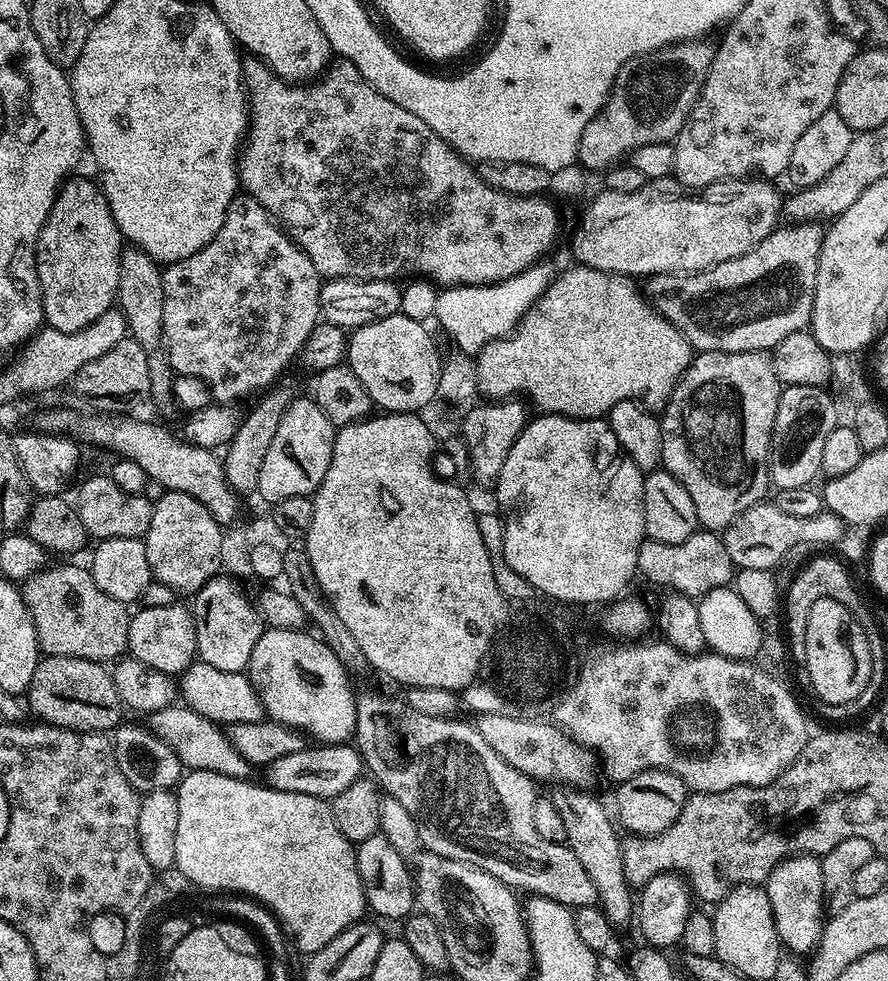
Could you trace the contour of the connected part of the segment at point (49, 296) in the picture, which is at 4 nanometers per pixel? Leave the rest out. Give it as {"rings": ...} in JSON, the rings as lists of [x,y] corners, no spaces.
{"rings":[[[70,178],[60,187],[36,243],[36,273],[47,327],[78,332],[117,303],[122,237],[97,181]]]}

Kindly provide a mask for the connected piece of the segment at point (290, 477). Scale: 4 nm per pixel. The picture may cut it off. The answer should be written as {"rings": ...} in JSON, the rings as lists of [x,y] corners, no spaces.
{"rings":[[[311,398],[293,400],[282,416],[282,423],[274,434],[274,442],[270,442],[270,451],[258,474],[258,491],[262,498],[273,505],[284,498],[312,496],[322,478],[326,478],[336,434],[337,429]]]}

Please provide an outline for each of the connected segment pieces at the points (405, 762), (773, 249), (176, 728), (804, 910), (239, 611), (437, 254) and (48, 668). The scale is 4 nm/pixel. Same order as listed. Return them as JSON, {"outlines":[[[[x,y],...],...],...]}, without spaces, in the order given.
{"outlines":[[[[361,691],[356,697],[354,746],[360,751],[365,769],[382,789],[383,795],[402,802],[410,818],[414,818],[420,843],[427,851],[460,860],[463,864],[473,864],[513,890],[544,896],[573,910],[597,903],[594,882],[590,882],[590,874],[586,874],[582,862],[574,858],[567,843],[555,844],[544,840],[534,826],[537,781],[524,772],[514,770],[514,766],[507,764],[493,748],[486,746],[486,738],[482,738],[471,723],[463,724],[457,718],[442,716],[407,715],[391,720],[384,713],[384,700],[378,693]]],[[[799,223],[794,228],[777,227],[775,232],[770,233],[762,243],[754,250],[742,254],[738,258],[730,258],[726,262],[716,264],[704,272],[689,272],[687,274],[677,274],[674,272],[661,272],[654,276],[647,277],[648,292],[646,288],[646,299],[660,315],[666,317],[671,324],[688,339],[688,343],[693,349],[700,352],[764,352],[776,347],[782,338],[786,338],[795,332],[803,332],[811,325],[812,307],[814,306],[814,294],[816,293],[816,283],[818,282],[818,266],[820,265],[820,245],[822,243],[821,229],[816,229],[815,225],[809,223]]],[[[187,706],[163,708],[151,713],[147,717],[146,724],[178,754],[181,765],[188,772],[213,772],[235,780],[248,780],[251,772],[254,772],[253,765],[249,764],[232,745],[227,731],[210,718],[202,718],[202,714],[198,714],[193,708]]],[[[813,855],[785,860],[766,881],[766,891],[770,906],[774,910],[774,922],[781,945],[792,954],[811,953],[819,944],[826,923],[826,901],[820,860]]],[[[217,574],[194,594],[193,600],[196,601],[190,604],[190,611],[196,623],[196,655],[203,663],[214,666],[218,670],[244,672],[250,662],[250,654],[260,637],[262,621],[253,603],[249,599],[247,601],[231,583],[235,584],[227,575]]],[[[255,58],[245,59],[243,65],[244,81],[250,93],[252,148],[243,149],[239,183],[247,195],[262,202],[262,206],[283,225],[289,237],[299,244],[300,249],[310,258],[310,262],[314,262],[321,277],[348,276],[351,280],[392,280],[399,272],[413,268],[414,271],[420,272],[416,274],[430,272],[436,275],[442,283],[439,285],[442,286],[494,284],[536,264],[541,257],[539,255],[547,248],[548,230],[554,220],[554,212],[547,204],[547,199],[539,196],[511,196],[491,188],[482,179],[479,171],[456,149],[450,147],[437,132],[430,130],[430,126],[426,126],[426,122],[418,118],[418,114],[410,114],[410,110],[398,106],[398,102],[390,102],[386,94],[382,94],[362,78],[362,74],[354,65],[347,62],[333,63],[319,79],[307,86],[281,80],[261,60]]],[[[44,656],[34,672],[26,693],[27,707],[33,717],[75,732],[111,733],[125,719],[126,709],[118,698],[111,671],[86,658]]]]}

